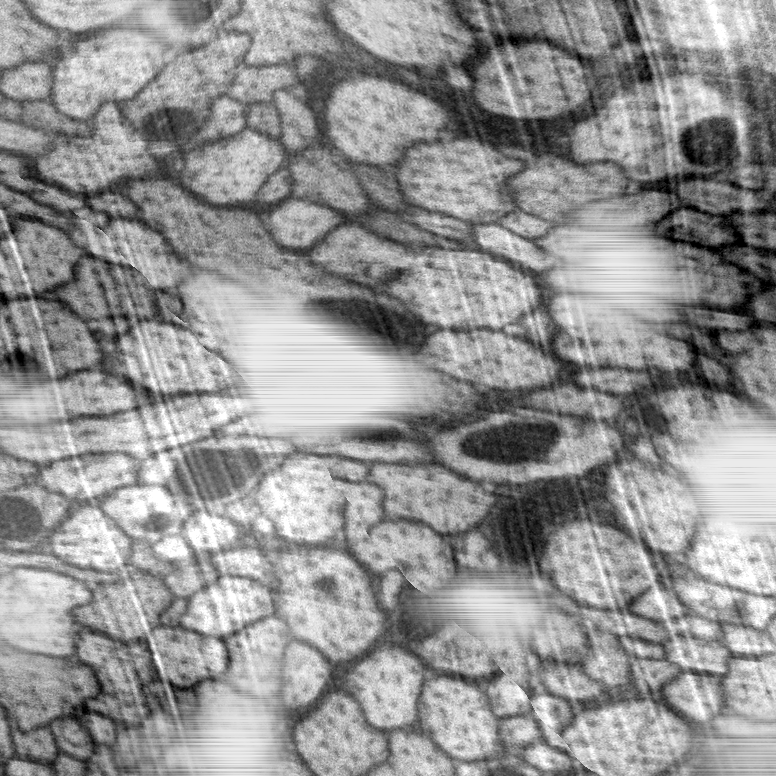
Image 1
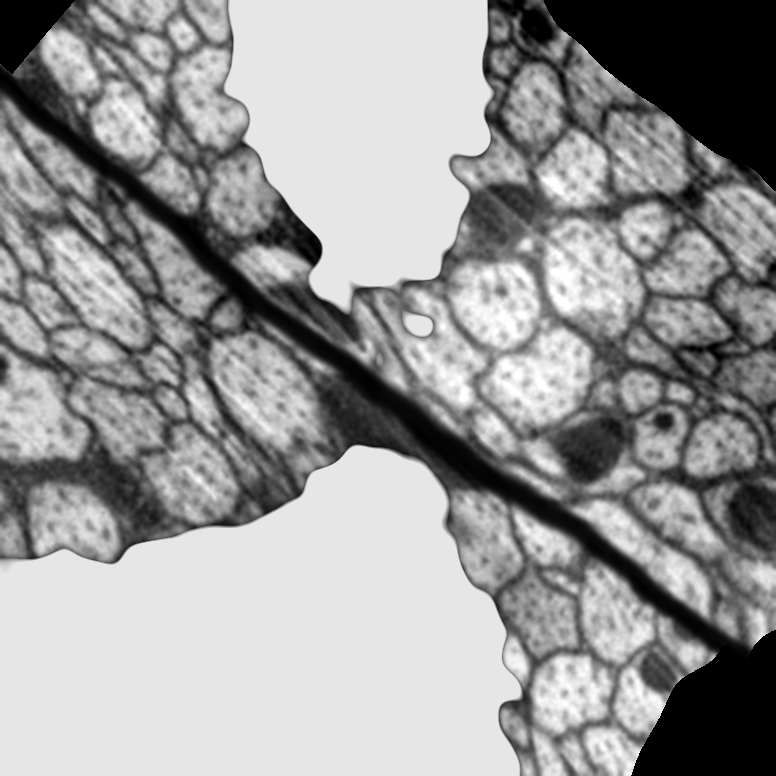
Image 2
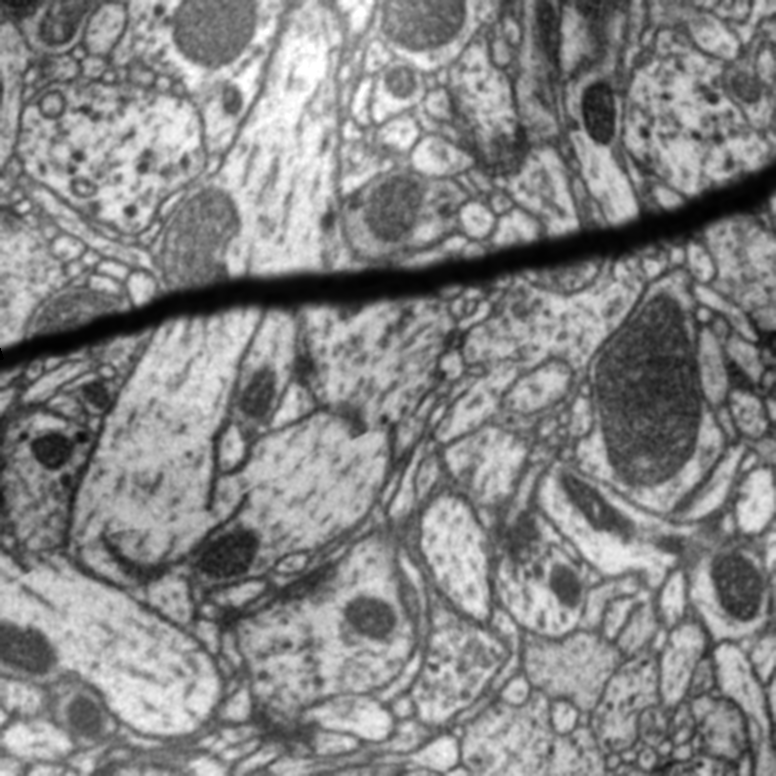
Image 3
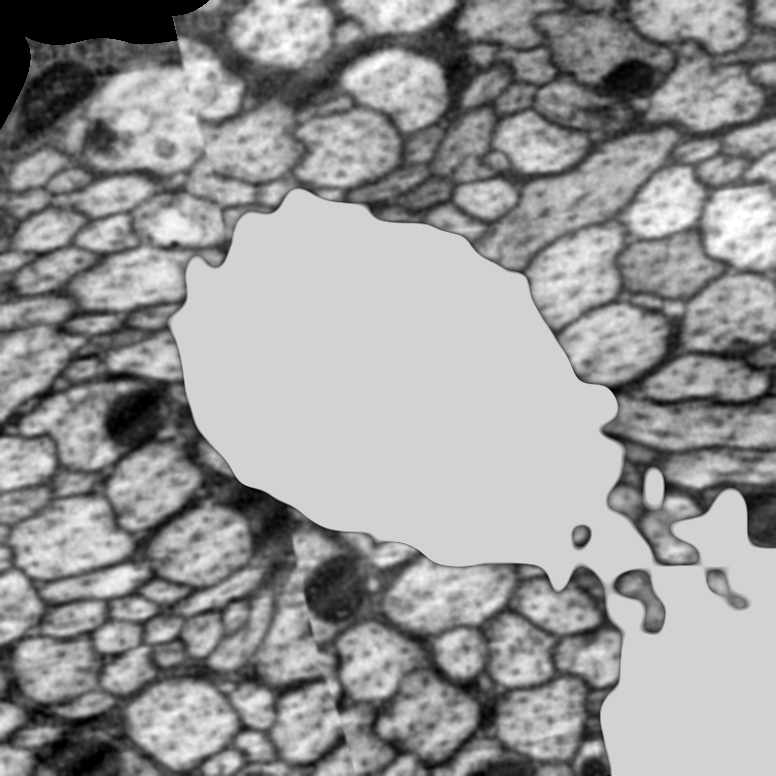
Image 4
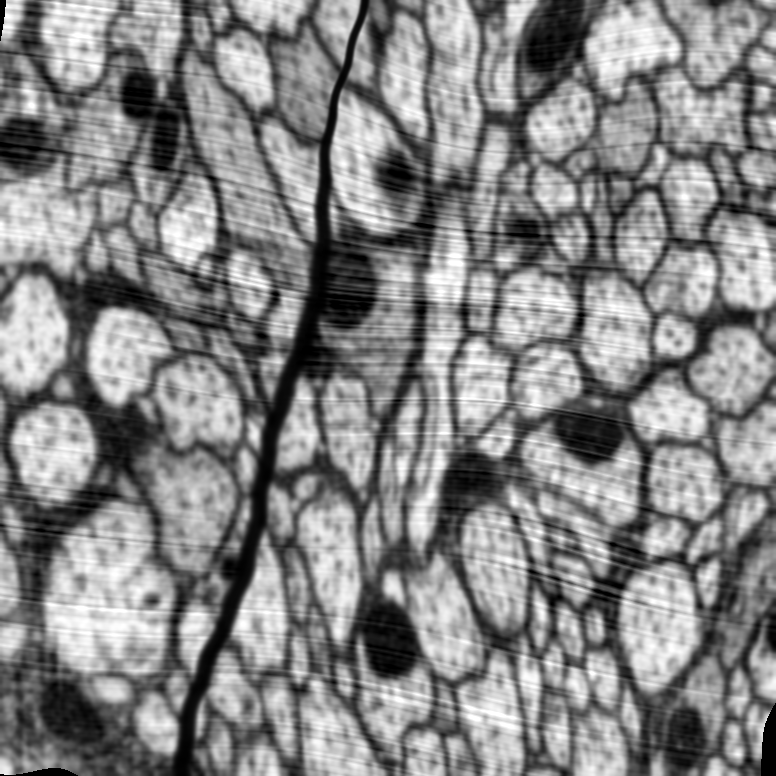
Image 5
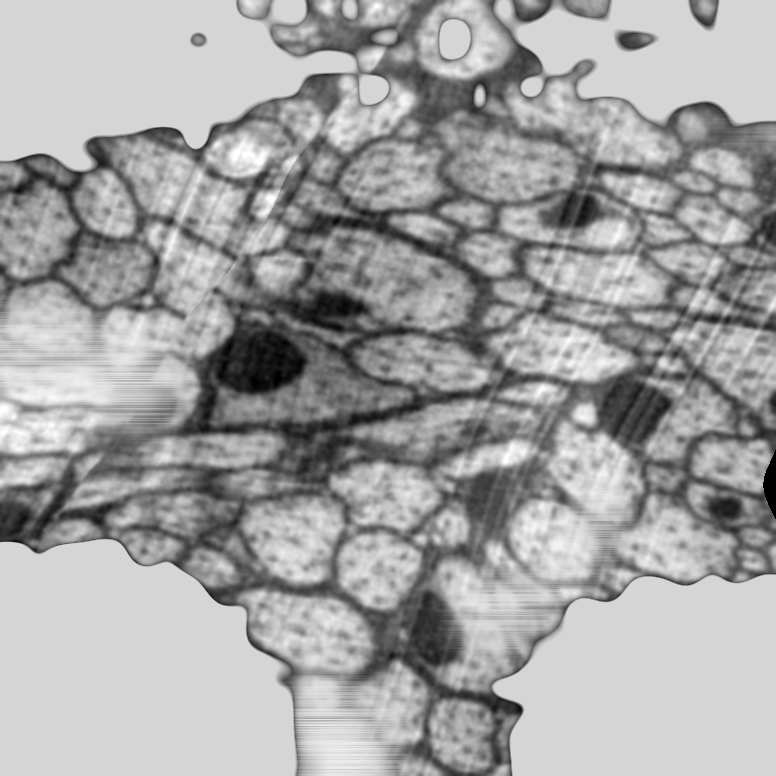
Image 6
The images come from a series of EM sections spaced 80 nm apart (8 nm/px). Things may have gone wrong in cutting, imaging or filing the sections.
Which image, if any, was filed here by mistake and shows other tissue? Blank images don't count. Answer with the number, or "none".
3

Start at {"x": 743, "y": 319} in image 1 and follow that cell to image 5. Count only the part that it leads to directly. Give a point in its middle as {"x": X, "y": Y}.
{"x": 300, "y": 666}

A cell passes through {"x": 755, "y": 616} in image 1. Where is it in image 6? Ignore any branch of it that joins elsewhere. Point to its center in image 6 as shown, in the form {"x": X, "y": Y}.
{"x": 621, "y": 580}

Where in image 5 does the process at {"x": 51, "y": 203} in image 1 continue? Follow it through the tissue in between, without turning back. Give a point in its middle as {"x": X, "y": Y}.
{"x": 222, "y": 17}

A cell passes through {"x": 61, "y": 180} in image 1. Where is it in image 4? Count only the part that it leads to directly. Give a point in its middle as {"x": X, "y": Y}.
{"x": 696, "y": 95}

